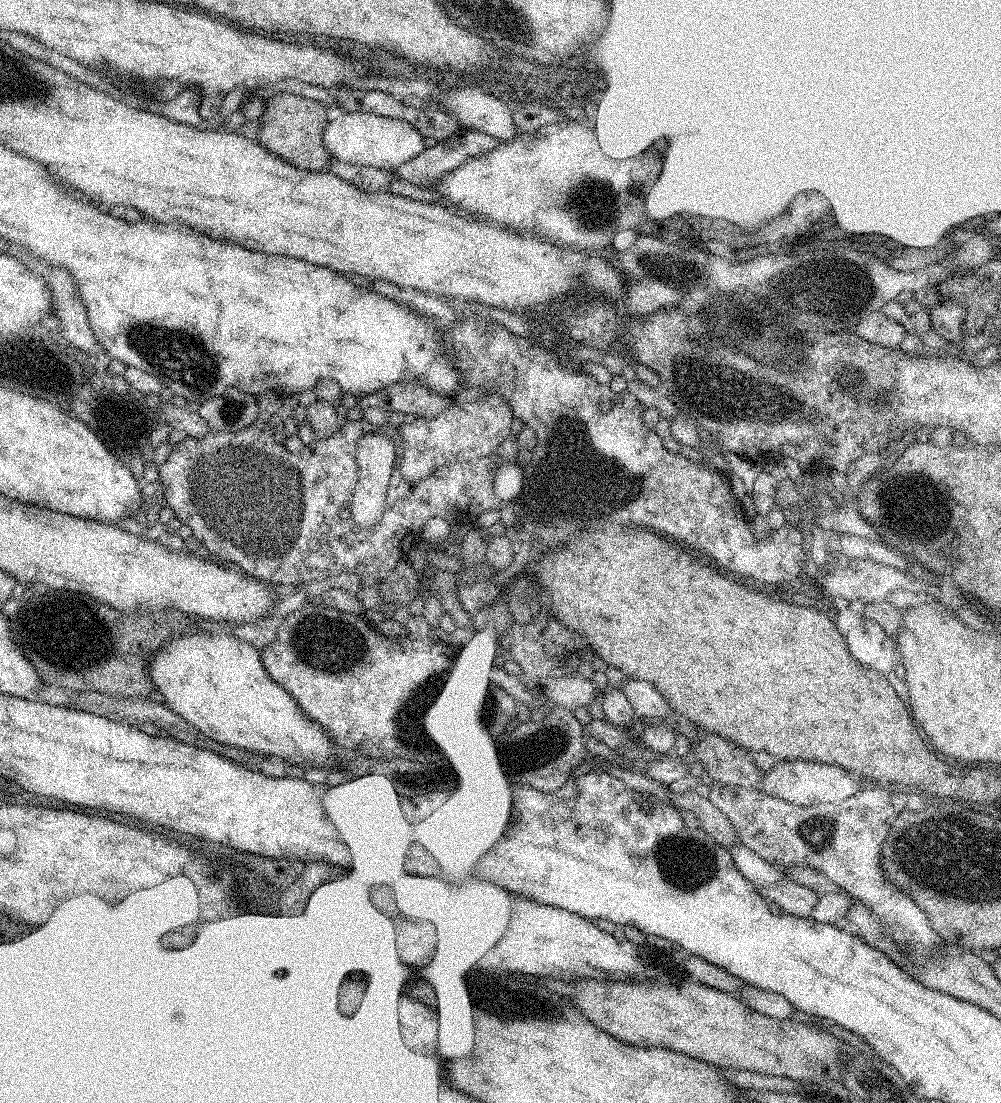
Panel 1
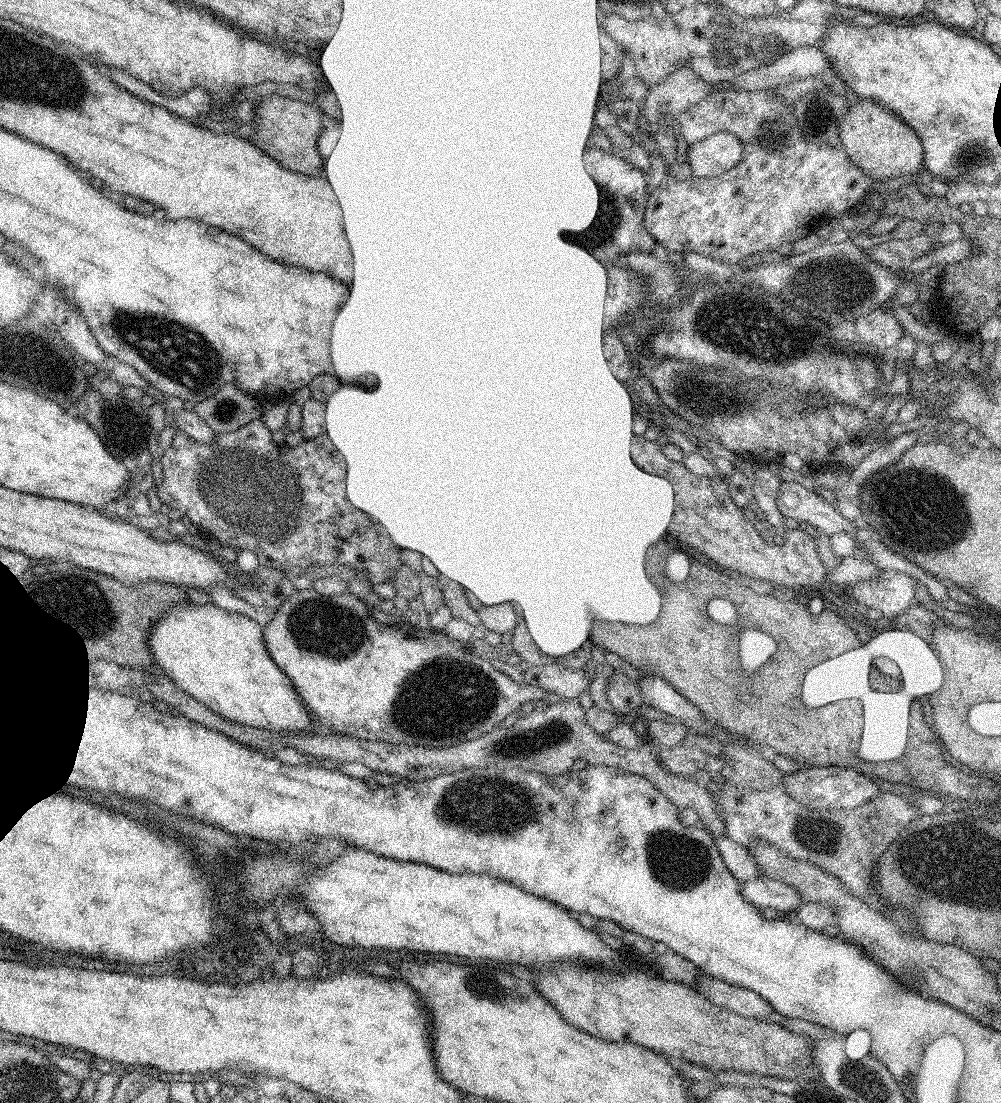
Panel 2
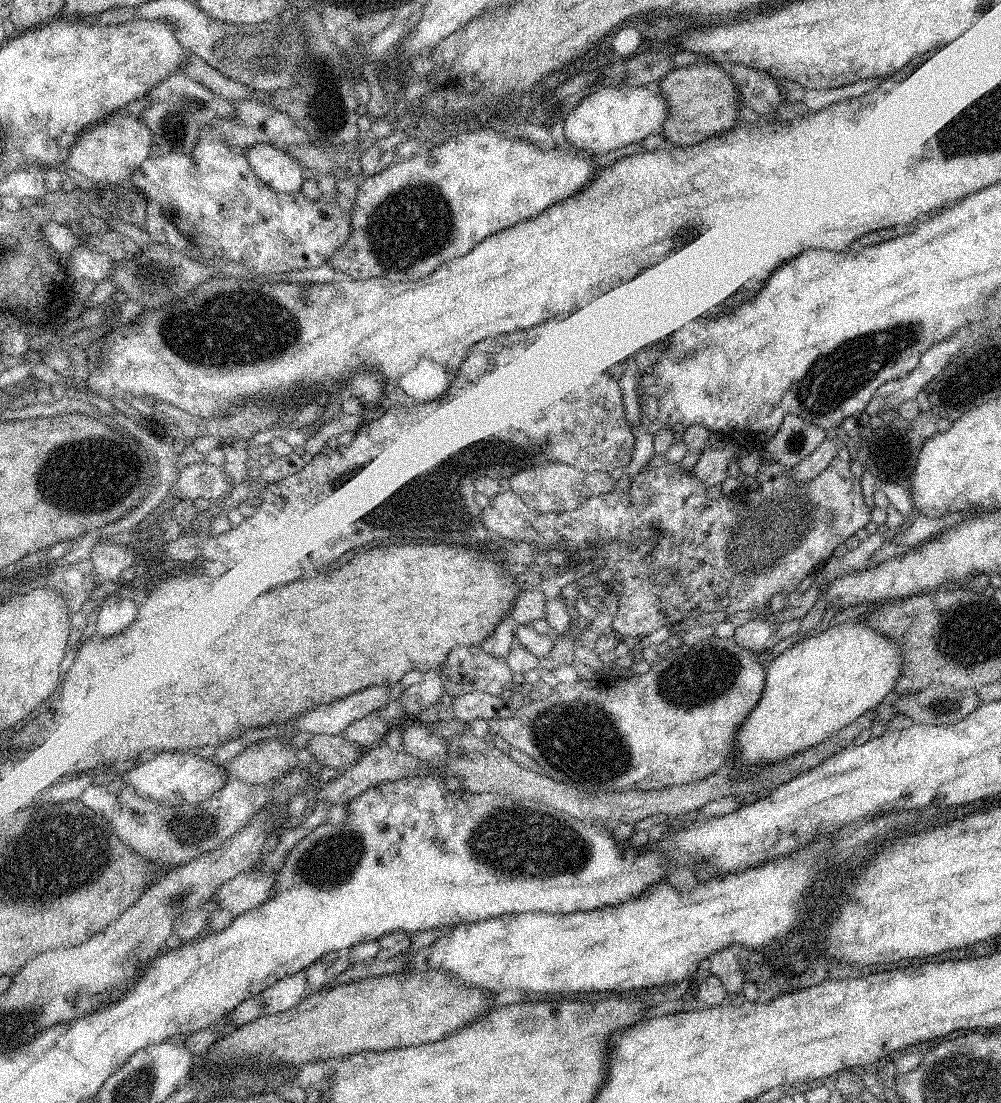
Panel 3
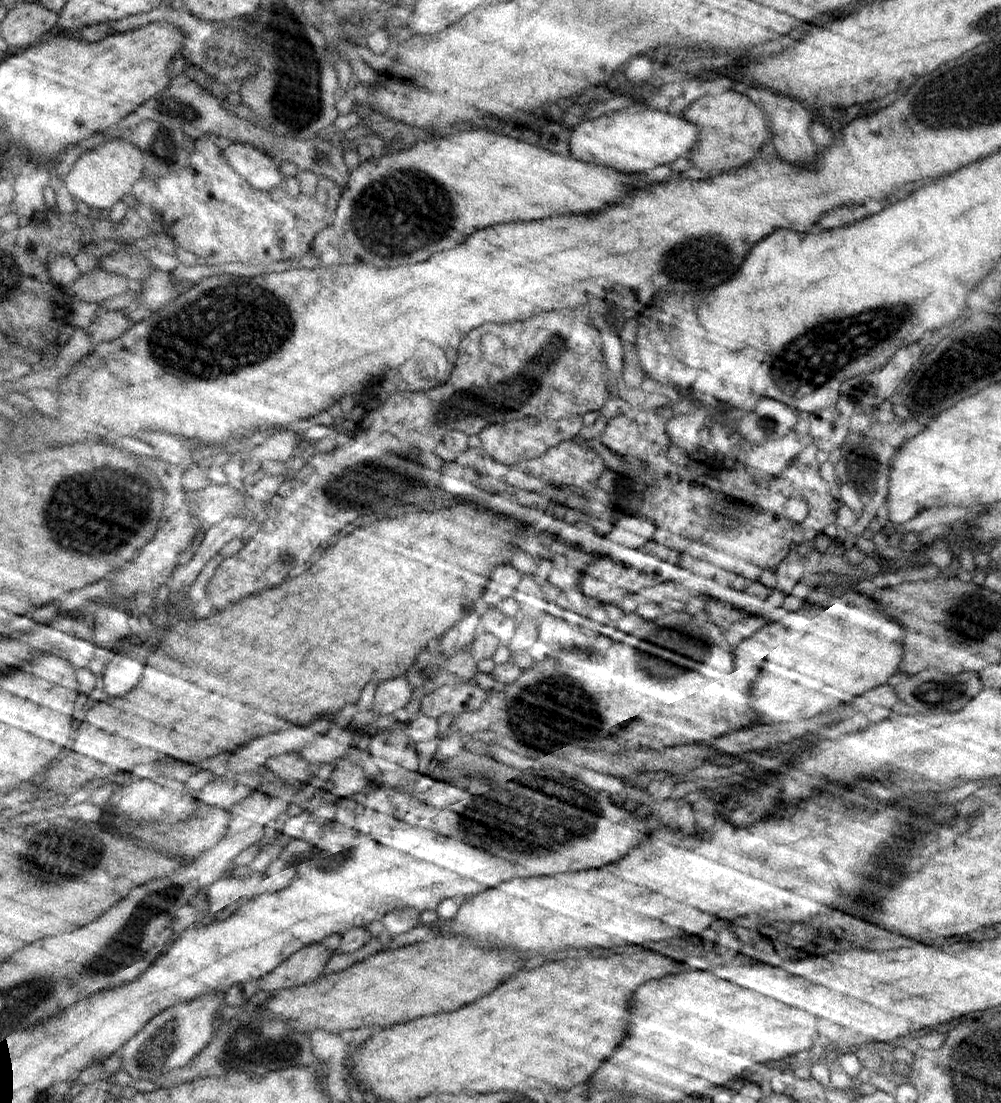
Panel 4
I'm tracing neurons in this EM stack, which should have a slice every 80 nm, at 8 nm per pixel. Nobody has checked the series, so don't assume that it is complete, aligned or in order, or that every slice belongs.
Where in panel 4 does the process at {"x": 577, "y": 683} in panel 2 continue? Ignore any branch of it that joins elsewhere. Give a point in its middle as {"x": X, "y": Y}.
{"x": 454, "y": 699}

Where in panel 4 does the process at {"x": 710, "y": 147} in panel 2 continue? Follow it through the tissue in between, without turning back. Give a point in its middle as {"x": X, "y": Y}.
{"x": 260, "y": 171}

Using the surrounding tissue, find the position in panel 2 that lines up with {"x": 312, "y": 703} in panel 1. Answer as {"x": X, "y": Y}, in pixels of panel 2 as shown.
{"x": 317, "y": 687}

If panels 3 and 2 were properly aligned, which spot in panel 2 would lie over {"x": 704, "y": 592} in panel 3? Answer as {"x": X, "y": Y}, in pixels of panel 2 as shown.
{"x": 317, "y": 541}

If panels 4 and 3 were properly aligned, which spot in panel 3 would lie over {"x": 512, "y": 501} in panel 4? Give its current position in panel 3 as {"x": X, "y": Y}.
{"x": 545, "y": 543}

